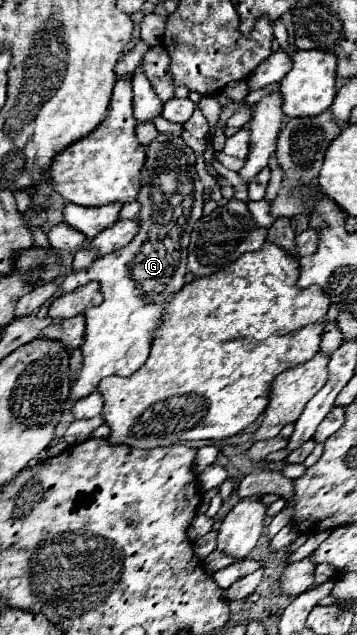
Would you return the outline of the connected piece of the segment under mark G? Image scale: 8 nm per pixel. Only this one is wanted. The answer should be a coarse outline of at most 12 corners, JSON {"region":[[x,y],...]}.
{"region":[[146,146],[140,232],[60,286],[102,284],[86,308],[68,398],[130,376],[186,284],[204,208],[196,154]]}

